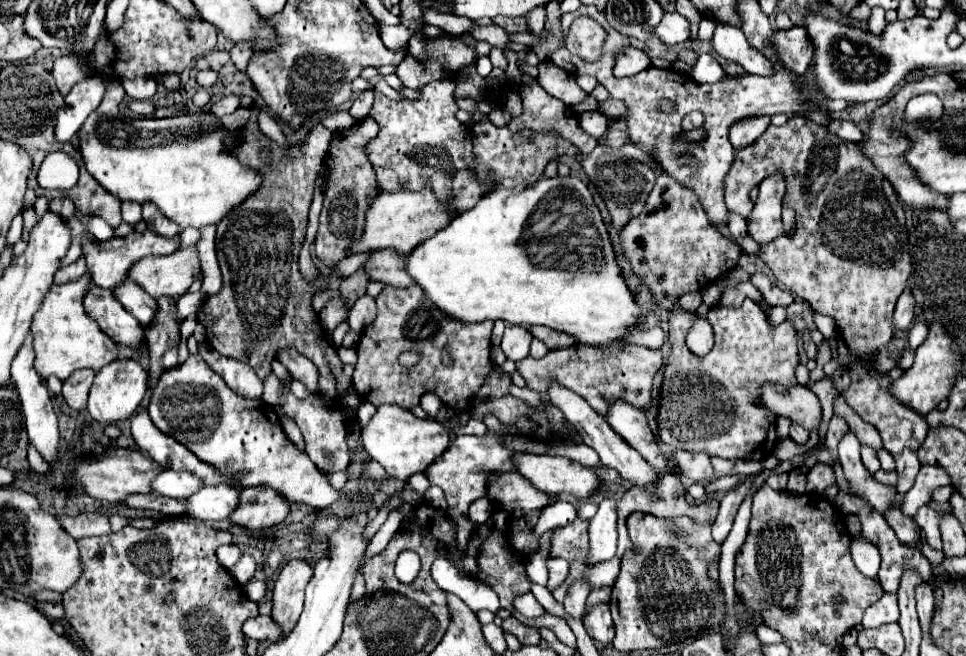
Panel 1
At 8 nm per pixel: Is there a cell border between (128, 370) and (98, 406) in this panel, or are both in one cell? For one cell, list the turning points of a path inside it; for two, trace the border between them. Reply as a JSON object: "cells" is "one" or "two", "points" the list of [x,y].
{"cells":"one","points":[[116,392]]}

